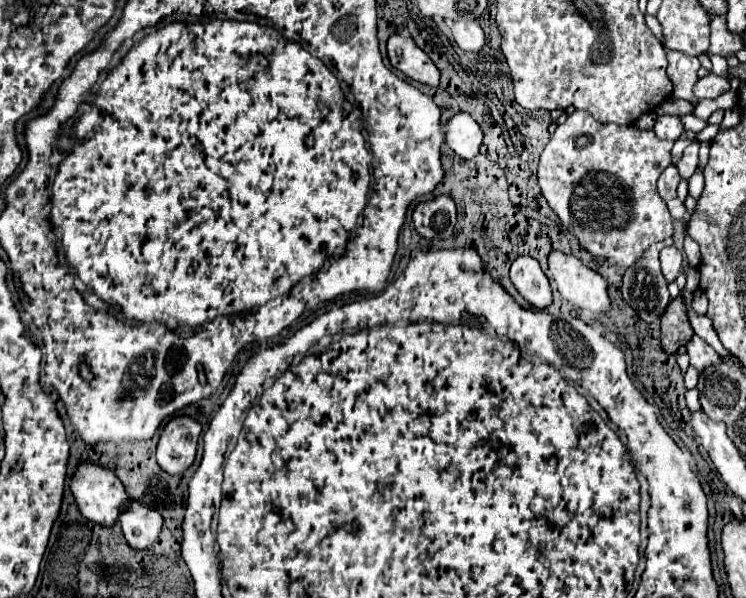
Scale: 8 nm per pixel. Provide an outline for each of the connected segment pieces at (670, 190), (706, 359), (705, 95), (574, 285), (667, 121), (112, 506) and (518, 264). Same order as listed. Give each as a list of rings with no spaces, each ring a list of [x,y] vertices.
[[[671,165],[665,169],[665,173],[659,177],[659,195],[665,199],[665,201],[671,201],[677,197],[677,185],[679,185],[681,177],[677,173],[677,169]]]
[[[693,335],[689,341],[687,341],[687,355],[691,357],[691,365],[699,371],[699,369],[705,369],[707,365],[719,361],[719,355],[713,347],[709,347],[701,337]]]
[[[715,73],[705,75],[703,79],[699,79],[693,87],[693,95],[697,99],[715,99],[721,93],[725,93],[729,89],[729,81],[725,77],[719,77]]]
[[[551,251],[549,271],[563,299],[571,301],[575,307],[589,309],[595,313],[609,311],[607,281],[599,273],[583,265],[575,255]]]
[[[661,115],[653,127],[655,135],[657,137],[663,137],[663,139],[669,139],[669,141],[677,141],[683,133],[683,123],[679,117],[675,115]]]
[[[79,461],[69,487],[71,487],[71,493],[75,497],[75,503],[79,505],[79,511],[83,513],[83,517],[87,517],[99,525],[113,525],[119,517],[119,509],[123,505],[127,505],[127,499],[129,499],[121,481],[115,477],[115,473],[93,461]]]
[[[517,257],[511,265],[511,281],[517,291],[537,309],[545,309],[551,305],[553,295],[549,287],[549,279],[541,271],[539,263],[533,257]]]

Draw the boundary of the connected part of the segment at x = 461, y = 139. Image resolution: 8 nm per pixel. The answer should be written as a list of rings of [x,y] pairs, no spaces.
[[[467,113],[453,115],[445,125],[445,143],[463,159],[473,159],[479,153],[483,133]]]

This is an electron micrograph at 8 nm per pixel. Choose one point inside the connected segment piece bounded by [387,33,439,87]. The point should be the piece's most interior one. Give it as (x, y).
(404, 55)

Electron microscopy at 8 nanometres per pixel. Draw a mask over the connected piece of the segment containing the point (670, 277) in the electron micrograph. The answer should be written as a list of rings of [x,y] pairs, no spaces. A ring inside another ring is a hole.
[[[665,247],[665,249],[661,249],[659,261],[661,261],[663,277],[669,283],[675,281],[679,277],[679,273],[681,273],[681,261],[683,261],[683,255],[677,251],[677,247]]]

